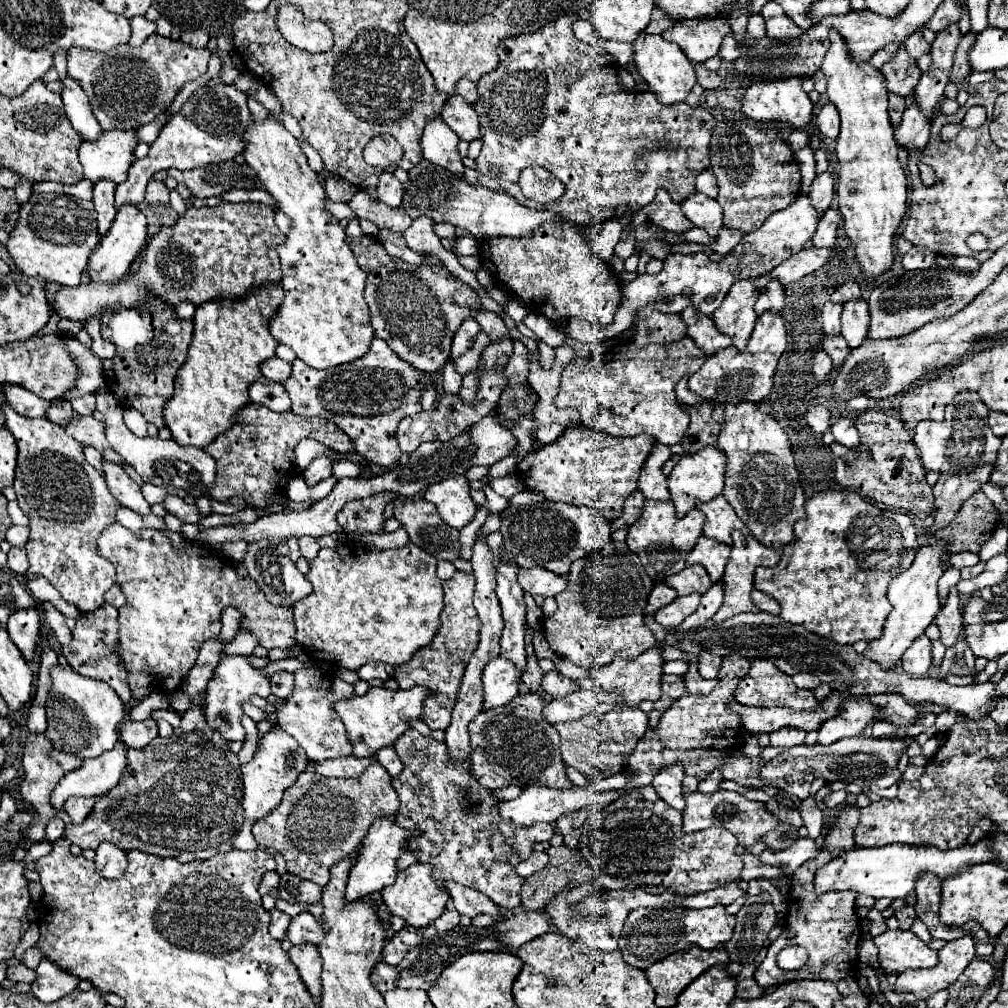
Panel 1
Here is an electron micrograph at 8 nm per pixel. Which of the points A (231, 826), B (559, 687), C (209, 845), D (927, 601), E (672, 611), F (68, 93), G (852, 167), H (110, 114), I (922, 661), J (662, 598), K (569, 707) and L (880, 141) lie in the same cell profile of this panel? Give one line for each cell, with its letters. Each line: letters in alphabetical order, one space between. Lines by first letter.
A C
B
D
E
F
G L
H
I
J
K

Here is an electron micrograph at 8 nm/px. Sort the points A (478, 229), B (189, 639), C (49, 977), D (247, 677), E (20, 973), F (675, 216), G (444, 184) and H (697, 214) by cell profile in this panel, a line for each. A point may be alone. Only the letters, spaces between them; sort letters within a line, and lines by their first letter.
A G
B
C
D
E
F
H

